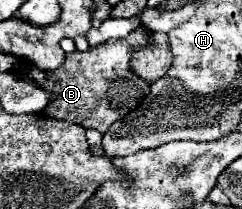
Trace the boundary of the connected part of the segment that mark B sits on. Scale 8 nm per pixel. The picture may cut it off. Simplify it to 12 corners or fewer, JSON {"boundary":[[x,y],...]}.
{"boundary":[[138,27],[48,71],[48,117],[106,133],[150,93]]}

